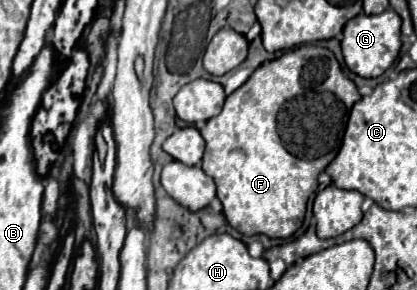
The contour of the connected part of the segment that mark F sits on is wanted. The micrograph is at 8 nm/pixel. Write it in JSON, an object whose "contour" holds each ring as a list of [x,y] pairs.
{"contour":[[[301,45],[257,67],[249,81],[225,99],[223,111],[201,127],[201,137],[205,139],[201,169],[215,181],[217,197],[229,225],[247,237],[291,237],[303,223],[305,207],[317,189],[319,173],[333,161],[341,147],[349,111],[359,99],[355,83],[345,77],[335,55],[325,47]]]}

